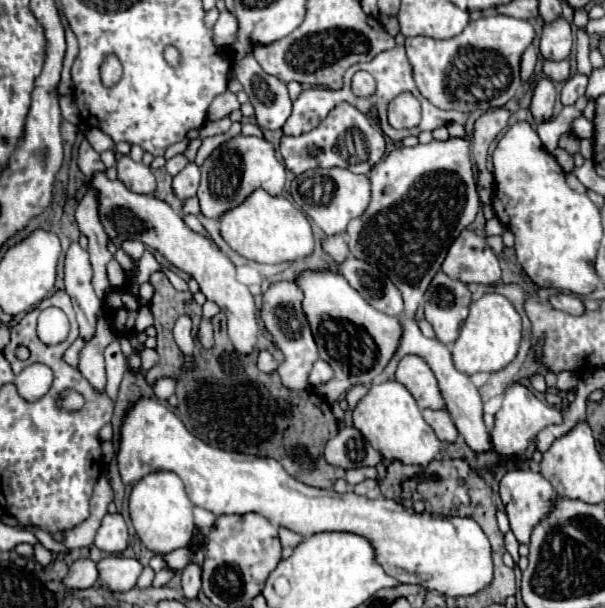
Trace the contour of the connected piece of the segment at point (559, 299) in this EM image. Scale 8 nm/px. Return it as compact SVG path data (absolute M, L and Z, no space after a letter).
M555 294L549 298L551 306L557 308L557 310L563 310L567 314L573 314L573 316L579 316L585 312L585 306L583 306L583 300L579 296L573 296L573 294Z

